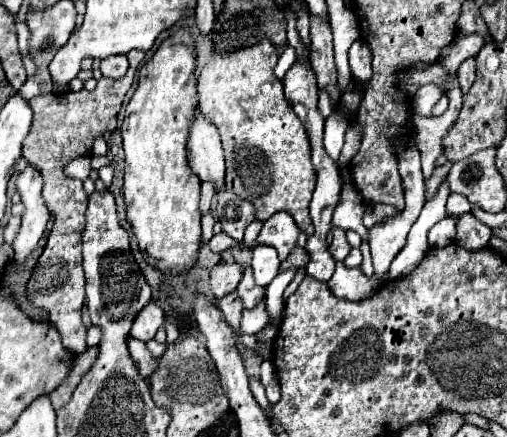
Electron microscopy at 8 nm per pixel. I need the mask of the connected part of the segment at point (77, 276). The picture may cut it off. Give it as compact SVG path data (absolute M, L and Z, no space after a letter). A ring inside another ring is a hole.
M130 50L128 74L118 80L102 78L92 92L88 90L80 92L68 90L64 94L50 92L30 100L30 106L34 110L34 122L30 134L24 140L22 154L42 174L44 180L42 200L50 210L50 216L54 218L54 226L48 236L44 254L38 258L38 268L34 268L34 274L26 290L34 306L46 308L50 312L50 322L58 328L64 348L74 354L82 354L88 348L86 346L88 330L82 324L82 306L86 296L82 272L82 232L86 228L84 212L88 206L88 194L84 192L80 180L68 178L64 174L64 166L78 156L92 156L92 142L98 136L104 136L104 132L116 130L116 114L124 102L126 92L132 86L134 70L142 62L142 58L144 58L142 50ZM56 246L62 250L54 250Z

